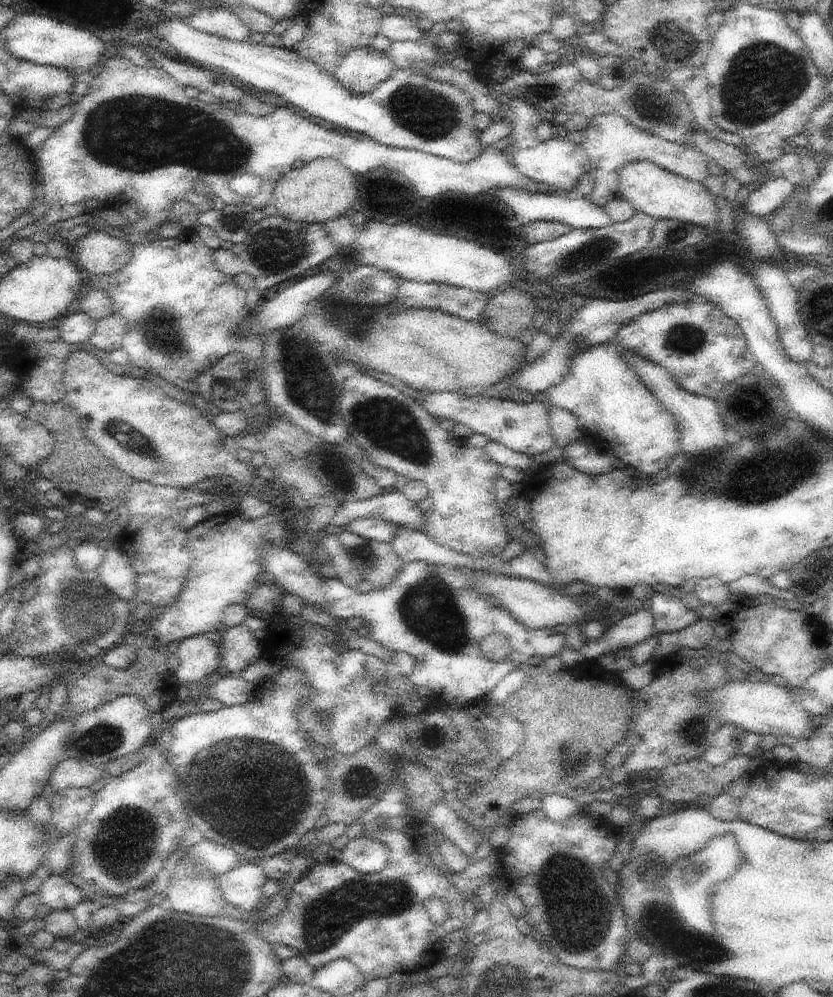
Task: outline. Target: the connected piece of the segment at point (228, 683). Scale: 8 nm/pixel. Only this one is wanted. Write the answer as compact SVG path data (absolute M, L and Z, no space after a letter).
M226 673L214 684L210 697L219 700L223 706L242 706L254 696L255 684L246 681L239 673Z

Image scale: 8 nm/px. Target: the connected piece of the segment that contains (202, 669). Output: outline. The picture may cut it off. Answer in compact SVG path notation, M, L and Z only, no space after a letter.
M203 635L182 640L176 653L179 656L179 667L173 674L180 688L192 688L196 682L204 682L210 674L222 667L220 647Z

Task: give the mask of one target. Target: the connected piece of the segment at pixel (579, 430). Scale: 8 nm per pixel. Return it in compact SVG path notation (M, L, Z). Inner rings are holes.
M552 404L546 406L548 412L550 412L552 434L558 446L566 448L566 446L570 446L570 444L574 444L576 440L582 438L585 433L577 416L574 416L569 410L555 407Z

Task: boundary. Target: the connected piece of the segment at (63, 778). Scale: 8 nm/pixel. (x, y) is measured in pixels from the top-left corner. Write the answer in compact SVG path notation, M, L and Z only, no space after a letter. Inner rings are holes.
M62 759L54 768L48 780L48 786L54 792L66 790L66 788L89 787L106 776L108 772L105 767L97 767L84 760Z

